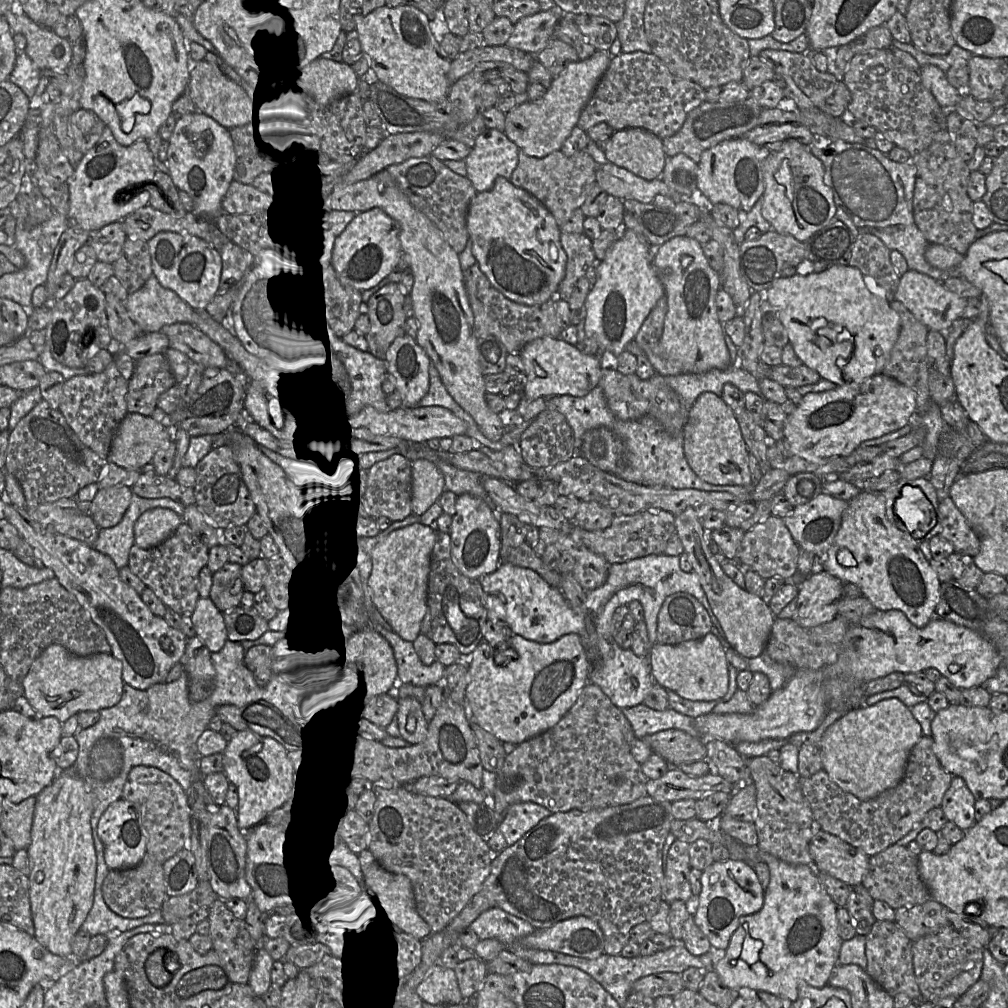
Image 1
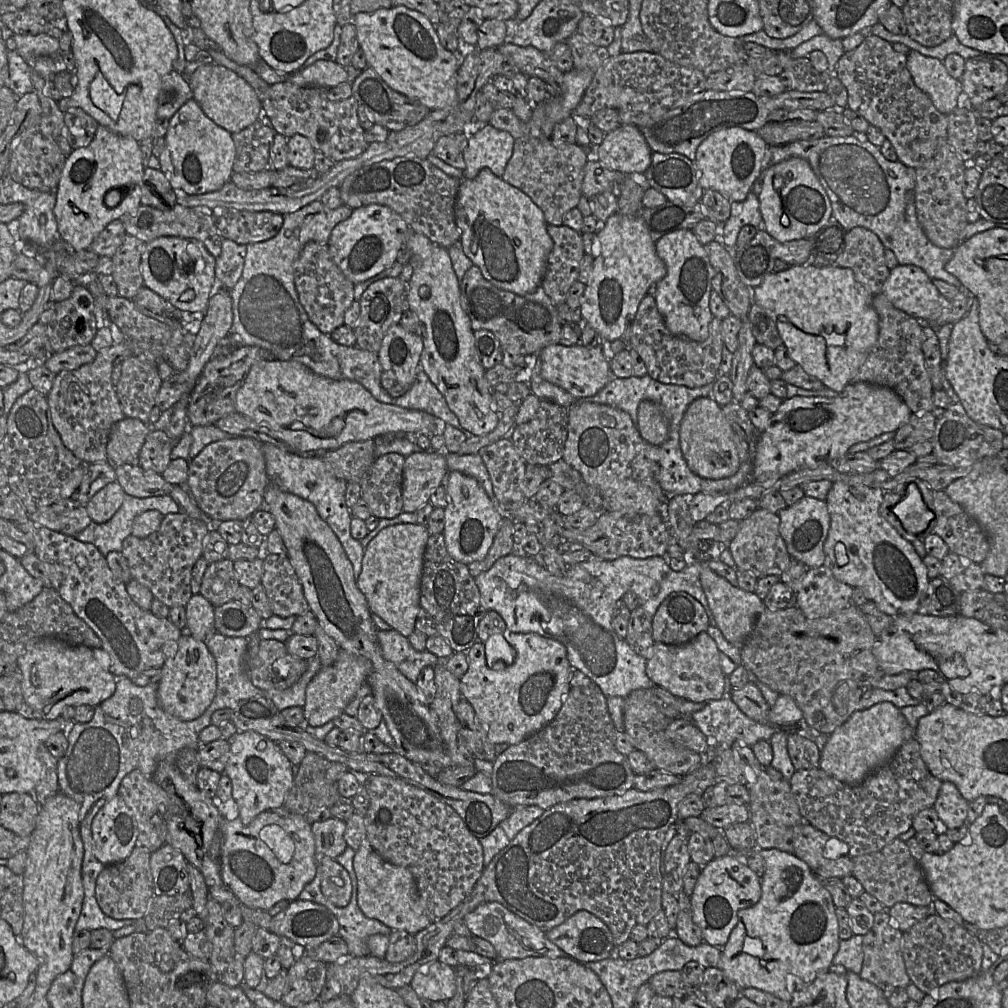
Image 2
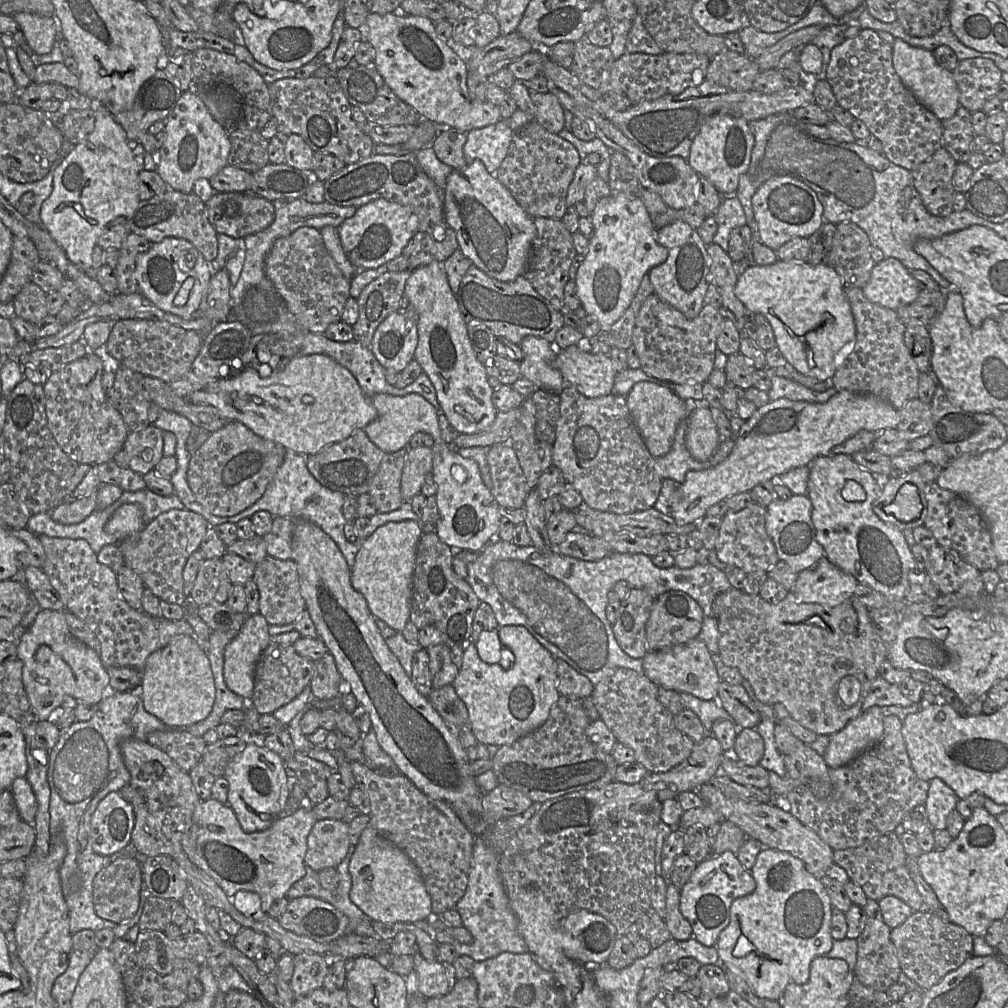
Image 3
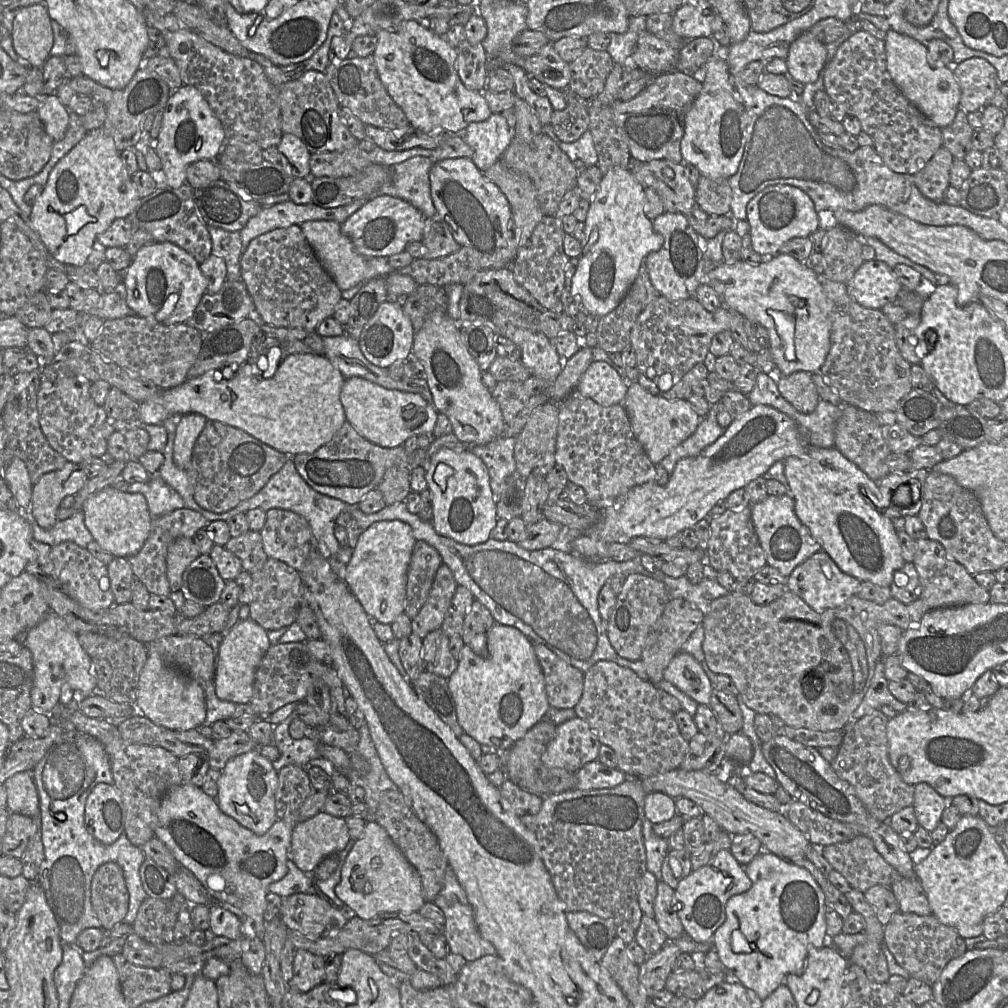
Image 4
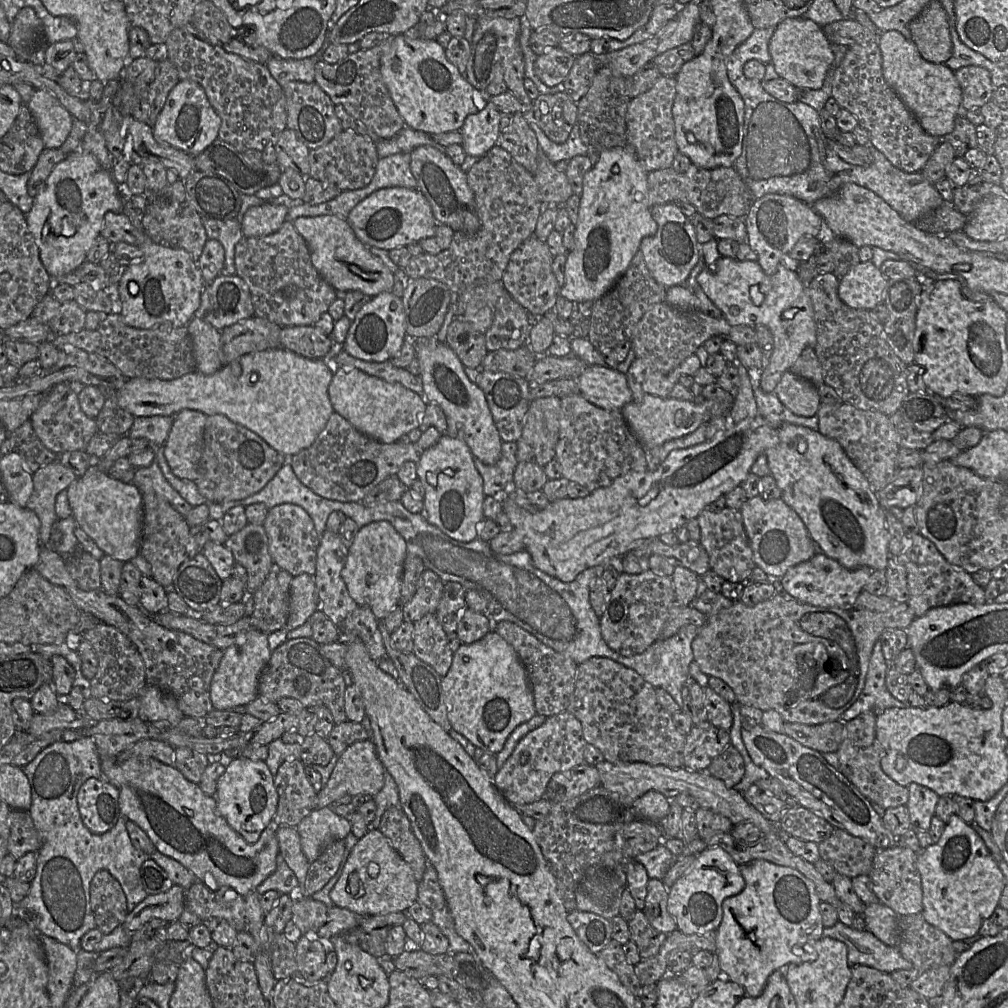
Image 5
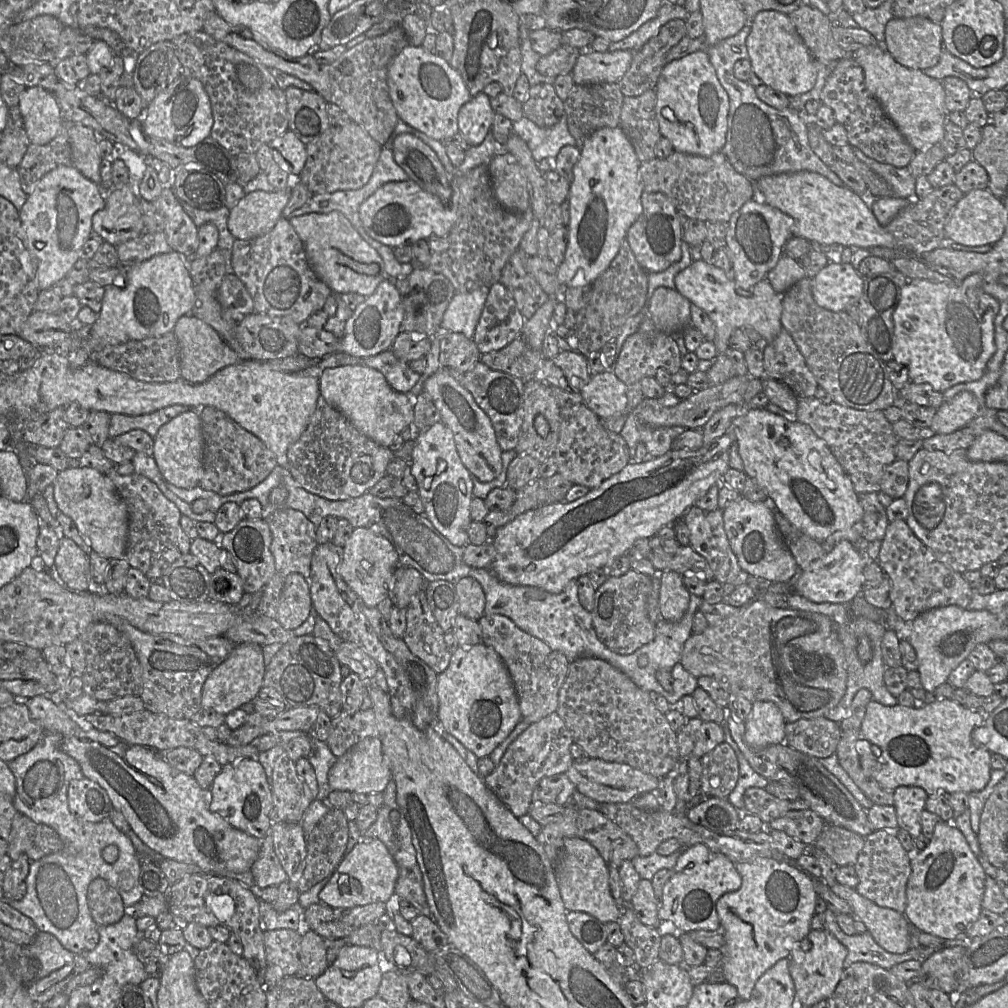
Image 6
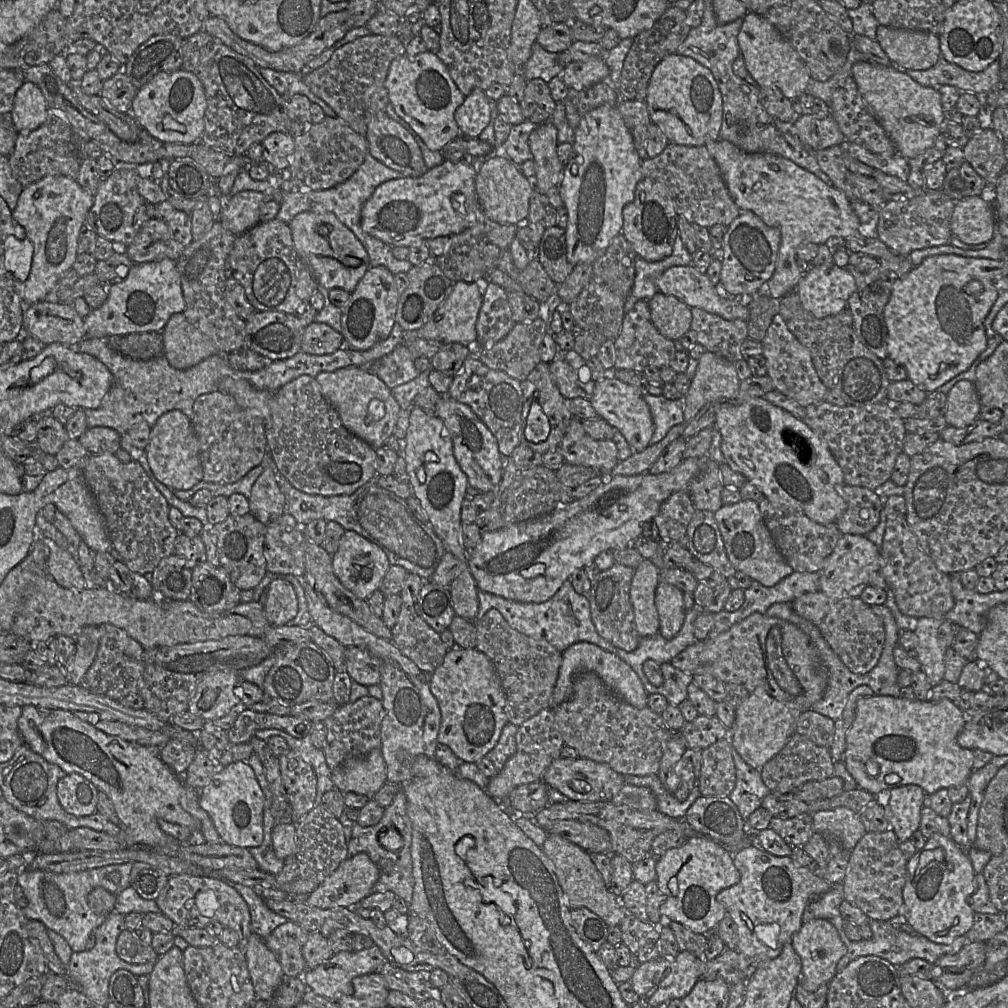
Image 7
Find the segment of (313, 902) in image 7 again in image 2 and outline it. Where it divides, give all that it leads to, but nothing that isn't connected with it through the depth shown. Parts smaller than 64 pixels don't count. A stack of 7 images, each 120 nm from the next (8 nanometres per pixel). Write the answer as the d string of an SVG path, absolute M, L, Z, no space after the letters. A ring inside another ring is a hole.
M367 838L355 853L353 867L358 882L358 906L366 917L382 922L392 930L404 930L412 935L430 925L412 873L381 858Z

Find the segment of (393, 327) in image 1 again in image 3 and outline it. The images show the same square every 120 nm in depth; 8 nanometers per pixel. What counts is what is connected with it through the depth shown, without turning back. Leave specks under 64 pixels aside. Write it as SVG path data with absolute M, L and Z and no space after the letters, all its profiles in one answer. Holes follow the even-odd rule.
M413 270L387 271L368 283L358 296L358 319L352 325L354 340L369 347L375 330L391 313L399 311L405 283Z

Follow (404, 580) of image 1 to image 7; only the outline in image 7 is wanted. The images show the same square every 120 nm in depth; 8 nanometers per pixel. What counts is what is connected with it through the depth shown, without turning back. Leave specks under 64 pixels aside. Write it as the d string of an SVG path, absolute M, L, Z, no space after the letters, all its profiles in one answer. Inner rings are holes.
M345 531L339 541L339 546L332 555L334 574L345 588L358 598L367 600L374 591L380 588L390 562L385 551L377 544L370 542L354 531Z

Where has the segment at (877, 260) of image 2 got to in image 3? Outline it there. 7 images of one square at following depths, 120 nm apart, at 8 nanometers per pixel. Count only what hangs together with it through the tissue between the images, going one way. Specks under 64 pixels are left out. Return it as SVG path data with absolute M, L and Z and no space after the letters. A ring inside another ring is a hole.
M839 223L833 238L831 250L827 254L827 265L832 267L840 276L844 287L860 288L869 281L876 262L870 254L871 242L868 235L853 223Z

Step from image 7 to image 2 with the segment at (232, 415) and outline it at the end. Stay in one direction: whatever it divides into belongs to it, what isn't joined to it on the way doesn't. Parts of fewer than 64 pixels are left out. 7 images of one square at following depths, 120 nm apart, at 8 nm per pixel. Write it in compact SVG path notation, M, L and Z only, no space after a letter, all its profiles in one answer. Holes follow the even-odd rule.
M234 436L208 444L195 458L189 458L188 484L197 505L214 522L231 520L249 521L261 509L264 492L270 483L266 472L266 461L261 449L261 441L248 436Z

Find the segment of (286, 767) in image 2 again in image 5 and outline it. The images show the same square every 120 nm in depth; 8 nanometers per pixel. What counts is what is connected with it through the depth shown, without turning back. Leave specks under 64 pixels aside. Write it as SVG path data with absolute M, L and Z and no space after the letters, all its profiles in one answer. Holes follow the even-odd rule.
M235 757L228 763L224 774L218 779L214 796L218 813L250 844L258 841L277 811L278 794L274 778L265 761Z

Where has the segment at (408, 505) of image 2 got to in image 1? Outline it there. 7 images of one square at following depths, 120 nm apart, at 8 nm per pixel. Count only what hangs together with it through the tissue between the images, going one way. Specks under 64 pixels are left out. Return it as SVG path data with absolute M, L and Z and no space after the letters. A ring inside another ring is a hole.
M423 458L412 461L412 514L420 516L437 503L446 491L444 477L437 466Z

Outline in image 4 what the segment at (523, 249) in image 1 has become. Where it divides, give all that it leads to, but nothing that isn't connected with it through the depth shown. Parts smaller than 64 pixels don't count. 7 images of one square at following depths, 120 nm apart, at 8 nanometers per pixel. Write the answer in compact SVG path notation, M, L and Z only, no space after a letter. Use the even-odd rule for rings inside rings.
M459 157L435 162L429 172L435 219L447 223L460 247L474 250L482 269L509 266L519 249L513 231L509 202L497 185L489 181L471 158Z

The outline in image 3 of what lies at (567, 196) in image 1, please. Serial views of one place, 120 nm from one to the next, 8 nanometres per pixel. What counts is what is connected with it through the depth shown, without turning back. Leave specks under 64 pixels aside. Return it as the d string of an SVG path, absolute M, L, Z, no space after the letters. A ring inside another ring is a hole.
M531 121L514 130L508 152L496 172L496 177L532 218L561 220L568 209L567 191L579 164L579 153L570 142L547 131L536 121Z

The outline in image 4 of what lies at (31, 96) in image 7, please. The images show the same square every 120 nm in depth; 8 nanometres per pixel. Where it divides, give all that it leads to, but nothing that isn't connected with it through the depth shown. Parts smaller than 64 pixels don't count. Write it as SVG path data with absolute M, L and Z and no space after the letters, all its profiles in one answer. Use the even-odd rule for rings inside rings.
M55 94L41 97L36 112L54 143L62 140L68 128L70 115L69 109L59 98Z

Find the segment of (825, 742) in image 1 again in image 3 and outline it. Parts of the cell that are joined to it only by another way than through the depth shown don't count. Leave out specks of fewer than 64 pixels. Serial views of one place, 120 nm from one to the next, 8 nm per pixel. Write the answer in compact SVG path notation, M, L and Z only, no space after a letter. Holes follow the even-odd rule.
M873 706L832 735L823 756L828 767L844 766L875 746L883 736L884 716L881 707Z

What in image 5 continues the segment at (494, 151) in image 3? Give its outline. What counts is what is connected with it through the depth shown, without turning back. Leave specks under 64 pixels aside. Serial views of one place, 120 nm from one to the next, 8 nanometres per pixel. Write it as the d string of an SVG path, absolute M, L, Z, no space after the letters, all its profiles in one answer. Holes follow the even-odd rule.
M491 102L466 117L460 129L462 147L467 155L483 157L497 145L500 137L500 111Z

